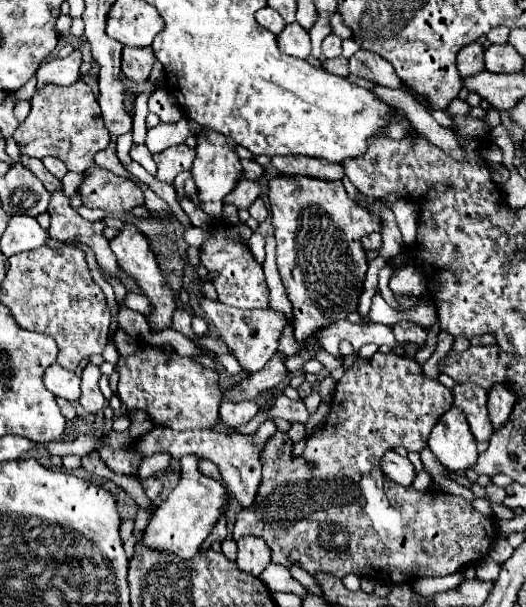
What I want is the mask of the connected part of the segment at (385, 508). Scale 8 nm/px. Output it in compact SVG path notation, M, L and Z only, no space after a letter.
M375 353L373 357L369 359L357 359L355 365L339 379L337 387L335 387L335 393L333 393L333 399L331 399L331 409L329 409L329 415L325 419L325 423L307 439L307 445L305 445L305 451L299 455L299 457L291 457L291 439L287 433L277 433L275 439L265 447L263 451L263 481L261 481L261 487L259 487L259 493L257 493L257 499L255 499L255 505L243 509L239 515L237 515L237 521L235 521L235 527L233 527L233 539L239 539L243 535L257 535L257 537L263 537L267 541L267 545L271 547L273 551L273 561L275 563L281 563L285 567L289 567L289 563L299 563L305 571L309 571L311 575L317 573L317 571L329 571L333 573L335 577L343 579L345 575L349 573L355 573L359 577L367 577L367 579L373 579L373 581L387 581L387 583L409 583L413 579L419 579L419 577L443 577L443 575L451 575L451 573L457 573L461 571L463 567L469 567L469 565L475 565L479 563L495 545L497 541L497 527L495 527L495 519L491 515L483 515L479 511L473 511L471 509L471 503L465 501L463 497L457 497L457 495L447 495L447 493L441 493L441 491L417 491L413 487L401 487L397 485L395 481L391 481L383 471L381 471L381 459L387 451L403 445L408 452L420 452L429 438L429 433L433 429L433 425L439 421L439 417L453 405L453 393L443 387L437 379L429 379L425 373L423 373L423 367L419 363L415 363L411 357L399 357L399 355L385 355L385 353Z

